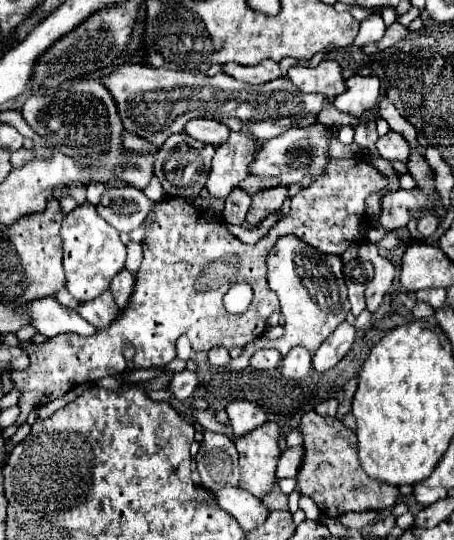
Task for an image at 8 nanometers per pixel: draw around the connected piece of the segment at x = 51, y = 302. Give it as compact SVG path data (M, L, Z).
M42 297L34 303L28 303L18 311L22 315L30 315L30 325L44 337L54 337L62 333L76 335L94 335L96 327L86 323L74 309L60 305L54 297Z

